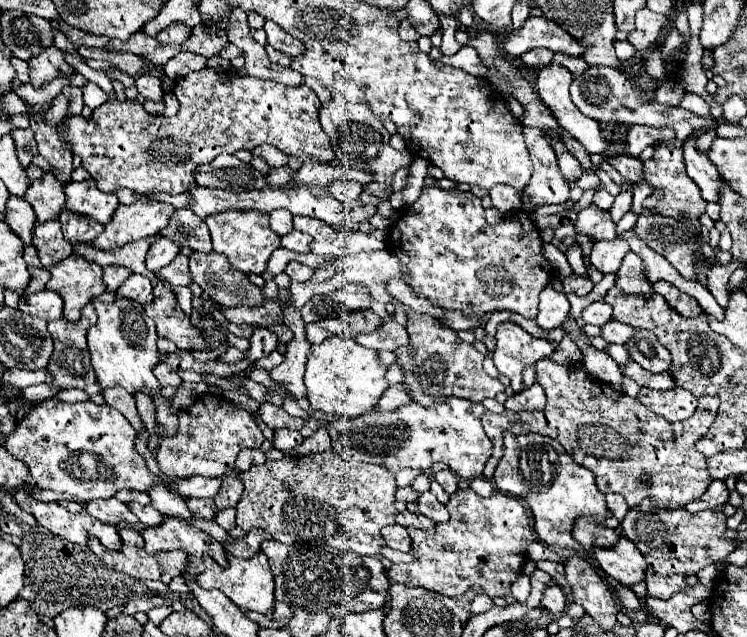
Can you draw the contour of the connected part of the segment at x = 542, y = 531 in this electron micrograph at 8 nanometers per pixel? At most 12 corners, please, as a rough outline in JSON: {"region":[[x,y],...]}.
{"region":[[505,434],[493,482],[525,500],[549,546],[583,552],[605,522],[591,470],[541,434]]}

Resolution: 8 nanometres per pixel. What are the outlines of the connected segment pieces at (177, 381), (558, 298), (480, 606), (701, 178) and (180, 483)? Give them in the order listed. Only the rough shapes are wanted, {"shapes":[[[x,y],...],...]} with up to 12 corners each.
{"shapes":[[[165,362],[155,366],[155,376],[163,386],[181,386],[183,380]],[[547,286],[539,294],[537,324],[553,330],[567,320],[571,304]],[[487,594],[471,602],[471,612],[481,614],[493,606]],[[683,144],[687,174],[705,202],[719,202],[719,172],[695,150]],[[191,476],[171,482],[187,498],[207,498],[221,490],[221,478]]]}

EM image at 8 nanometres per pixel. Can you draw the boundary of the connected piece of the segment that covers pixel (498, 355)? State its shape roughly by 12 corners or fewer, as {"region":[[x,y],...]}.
{"region":[[497,326],[493,362],[521,392],[521,374],[549,358],[553,342],[521,326]]}

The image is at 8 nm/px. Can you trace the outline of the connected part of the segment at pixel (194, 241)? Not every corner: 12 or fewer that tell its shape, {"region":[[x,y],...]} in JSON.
{"region":[[175,210],[157,234],[191,250],[211,252],[205,222]]}

